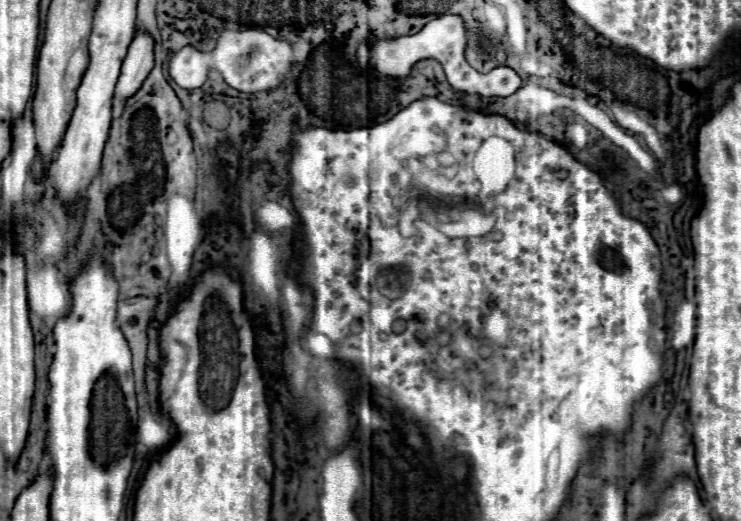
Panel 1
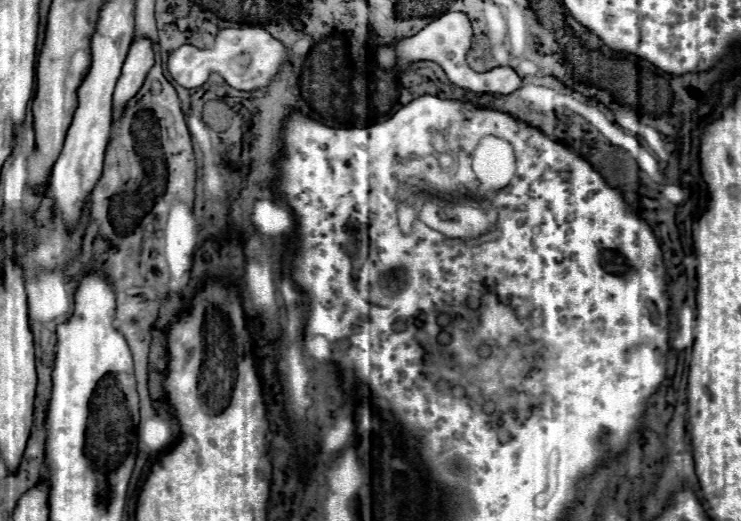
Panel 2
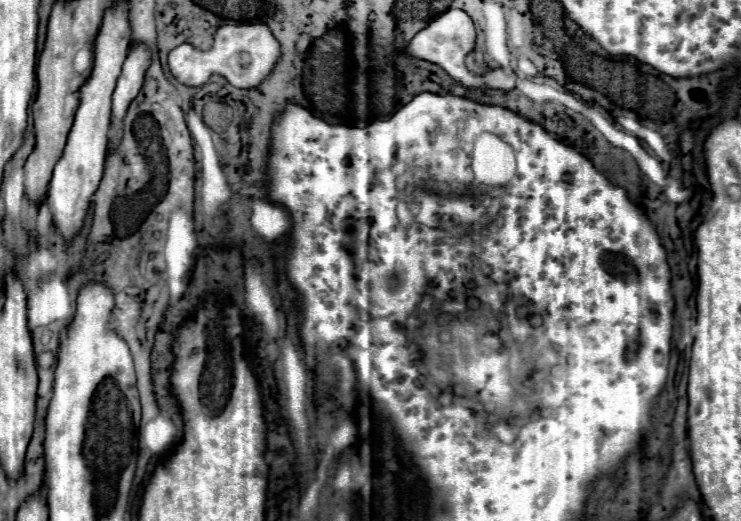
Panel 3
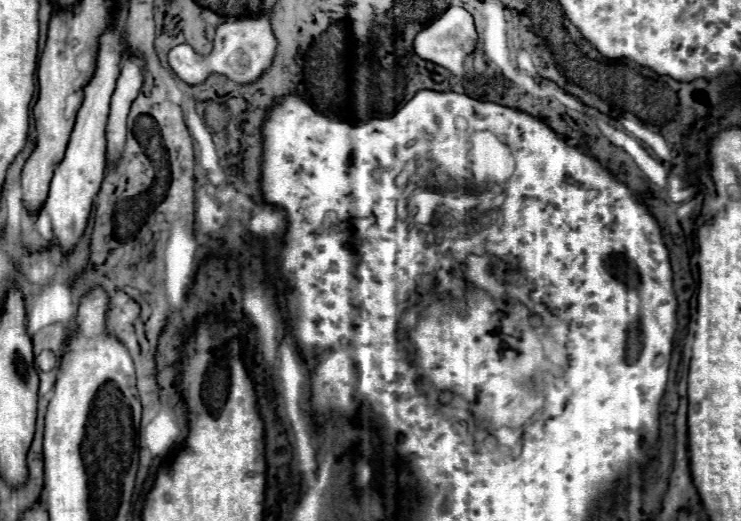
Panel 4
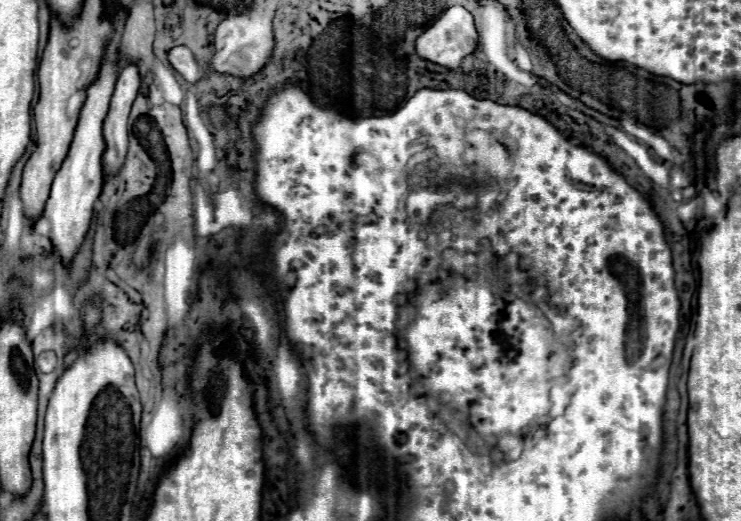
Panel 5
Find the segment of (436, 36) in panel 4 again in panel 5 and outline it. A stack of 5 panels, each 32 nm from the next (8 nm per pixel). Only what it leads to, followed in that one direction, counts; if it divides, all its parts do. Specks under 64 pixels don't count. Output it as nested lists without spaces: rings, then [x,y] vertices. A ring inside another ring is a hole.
[[[452,6],[416,40],[416,52],[424,60],[460,68],[460,62],[474,52],[476,42],[472,14],[462,6]]]

